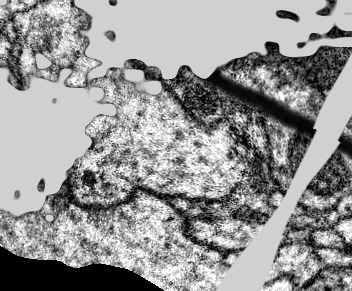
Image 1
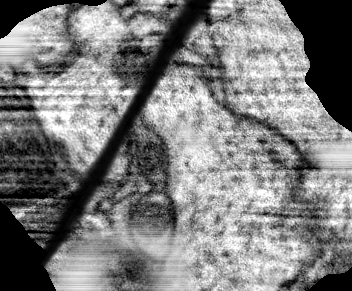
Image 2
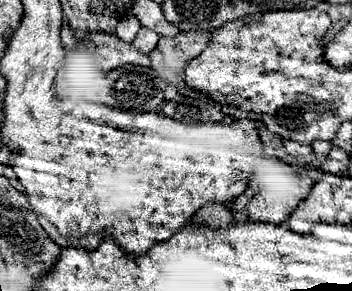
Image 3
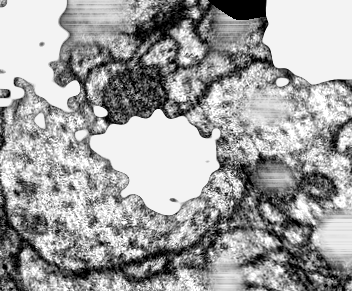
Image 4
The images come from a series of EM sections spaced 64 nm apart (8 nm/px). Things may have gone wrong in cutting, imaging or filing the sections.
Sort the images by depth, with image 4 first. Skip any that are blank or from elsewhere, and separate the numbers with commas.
4, 3, 2, 1

